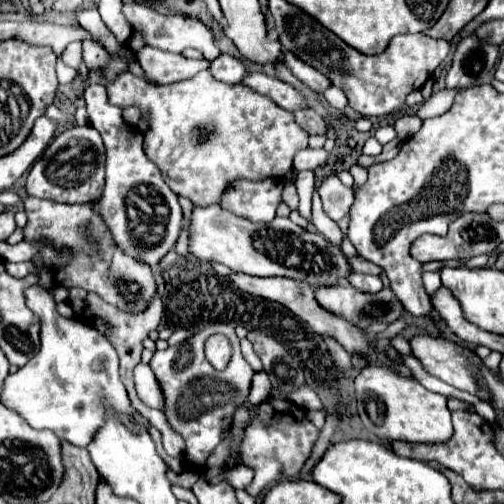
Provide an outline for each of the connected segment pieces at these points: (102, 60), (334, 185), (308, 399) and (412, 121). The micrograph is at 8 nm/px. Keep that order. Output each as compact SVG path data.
M84 41L82 51L84 51L84 61L86 61L88 69L102 69L108 63L108 51L102 49L100 43Z
M330 175L326 177L320 187L318 187L318 193L322 197L322 207L324 207L324 213L332 219L332 221L340 221L348 211L350 211L350 205L354 201L354 195L352 195L352 189L342 185L342 181L336 177L336 175Z
M302 387L302 391L294 391L290 401L302 409L324 409L318 395L310 387Z
M404 115L394 123L397 136L401 140L408 139L411 135L418 132L421 126L422 120L417 115Z

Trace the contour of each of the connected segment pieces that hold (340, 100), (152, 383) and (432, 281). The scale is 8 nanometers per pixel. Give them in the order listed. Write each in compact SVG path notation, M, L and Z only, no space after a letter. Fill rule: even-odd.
M326 87L326 91L322 93L322 97L332 105L332 107L336 107L336 109L340 109L340 111L344 111L346 107L348 107L348 99L346 99L346 95L344 95L344 91L340 89L340 87Z
M138 363L138 367L134 369L134 383L136 383L136 391L138 391L138 397L150 405L150 407L156 407L156 409L164 409L164 395L160 391L160 385L158 381L154 379L154 373L148 365L144 363Z
M424 271L422 281L424 281L424 287L428 293L434 293L434 289L438 289L438 285L442 285L438 271Z

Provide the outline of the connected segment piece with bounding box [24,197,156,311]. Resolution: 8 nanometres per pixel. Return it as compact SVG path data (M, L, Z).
M28 197L24 209L28 215L24 239L46 239L46 243L54 243L58 251L70 251L70 263L66 263L66 267L50 269L56 285L94 291L108 303L128 311L142 311L148 307L156 291L152 269L146 267L146 263L138 263L138 259L130 259L120 247L114 247L114 239L110 239L102 215L94 215L94 203L66 205Z

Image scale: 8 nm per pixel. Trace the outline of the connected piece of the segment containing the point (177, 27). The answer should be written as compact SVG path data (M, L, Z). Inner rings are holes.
M138 3L124 5L124 15L126 15L126 19L130 21L130 25L134 29L140 29L144 33L146 45L150 45L150 47L170 51L170 53L182 53L184 49L194 47L194 49L202 51L204 57L210 59L210 61L220 55L220 49L214 43L214 35L198 19L190 19L190 17L182 17L182 15L160 15L160 13L152 11L152 9L148 9L146 5L138 5Z

